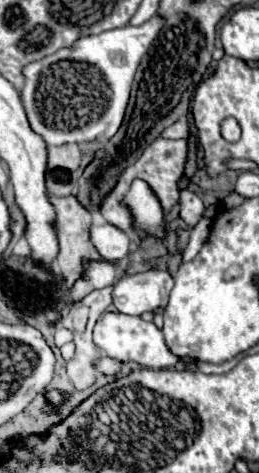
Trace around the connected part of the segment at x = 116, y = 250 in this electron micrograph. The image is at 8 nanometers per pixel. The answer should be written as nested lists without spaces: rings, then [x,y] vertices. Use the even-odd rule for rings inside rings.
[[[108,222],[90,226],[90,242],[94,244],[100,258],[112,264],[126,260],[132,252],[130,236]]]

